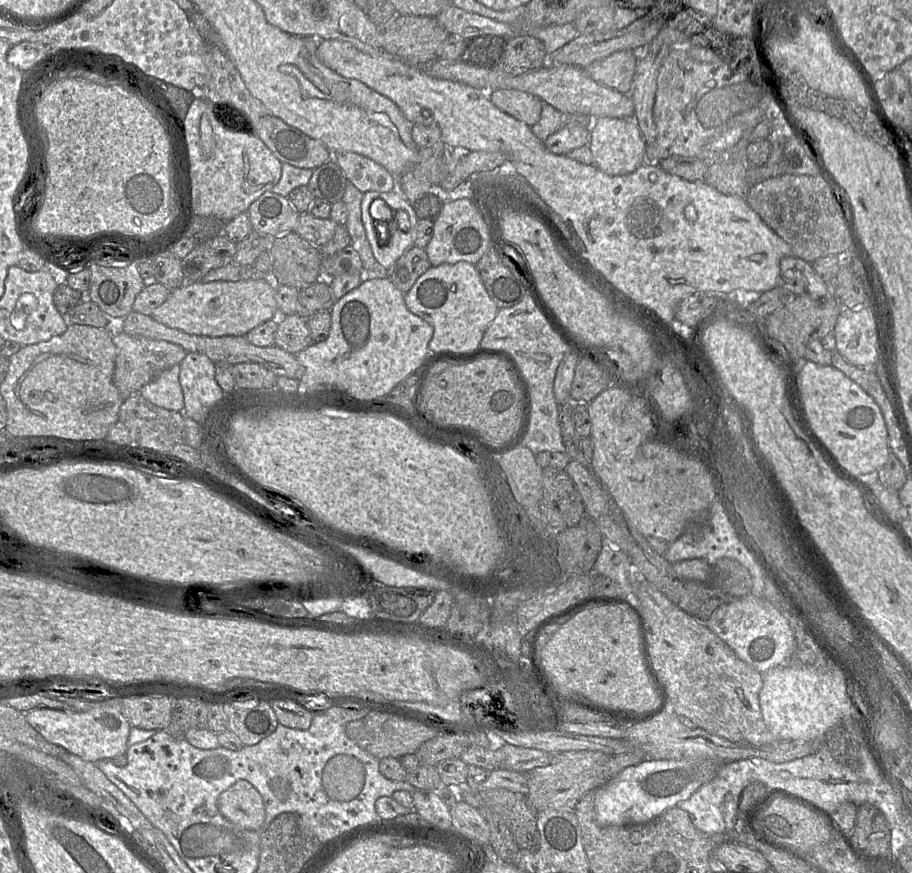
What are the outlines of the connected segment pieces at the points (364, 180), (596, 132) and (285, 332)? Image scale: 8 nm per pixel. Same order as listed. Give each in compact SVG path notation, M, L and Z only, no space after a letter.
M353 152L333 153L347 180L359 191L388 193L397 190L397 178L370 158Z
M599 117L593 121L587 144L593 156L593 165L610 176L622 176L634 172L646 161L646 146L633 118L619 119Z
M297 314L280 316L275 333L275 345L292 354L298 354L311 344L307 319Z

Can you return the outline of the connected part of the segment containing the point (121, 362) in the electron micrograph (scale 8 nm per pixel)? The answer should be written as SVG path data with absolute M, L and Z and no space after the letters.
M112 326L112 342L117 349L113 372L113 385L123 400L140 394L143 386L150 383L164 370L179 365L187 352L180 346L167 342L129 335Z

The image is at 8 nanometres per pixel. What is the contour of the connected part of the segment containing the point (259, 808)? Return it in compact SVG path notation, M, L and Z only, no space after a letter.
M238 780L217 800L222 816L245 830L258 830L265 820L265 807L258 790L246 780Z

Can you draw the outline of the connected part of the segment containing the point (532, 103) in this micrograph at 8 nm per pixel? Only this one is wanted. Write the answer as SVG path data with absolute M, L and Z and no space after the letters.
M496 90L487 93L496 108L516 121L530 128L538 122L542 108L539 100L516 91Z

